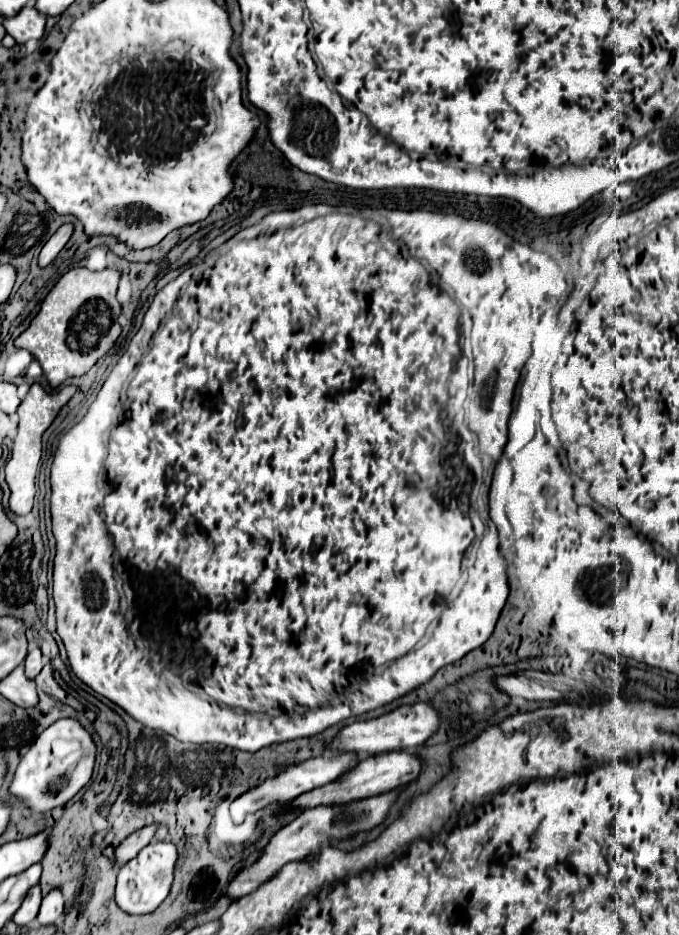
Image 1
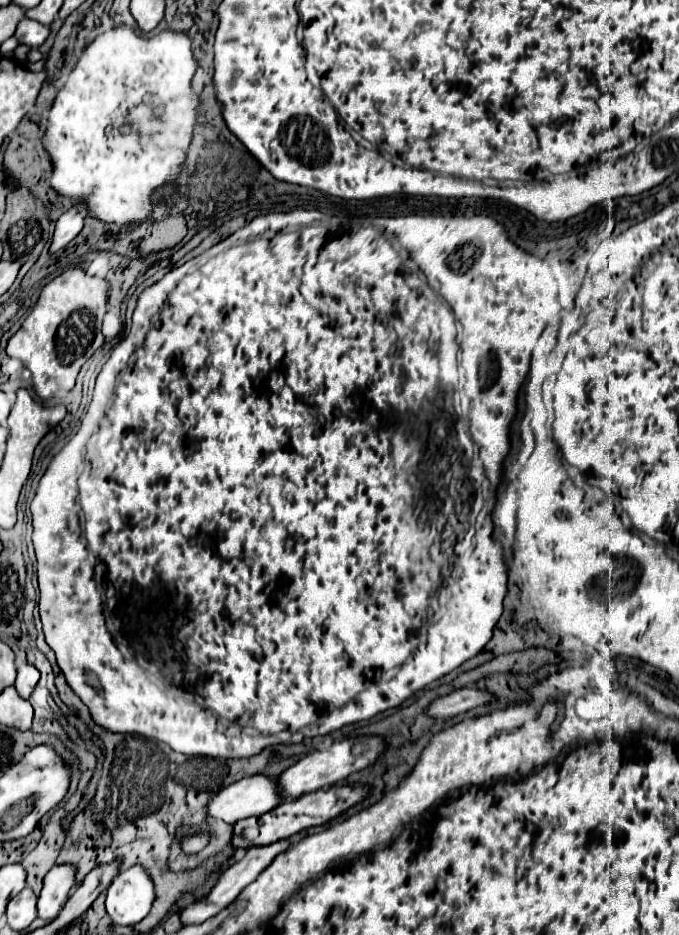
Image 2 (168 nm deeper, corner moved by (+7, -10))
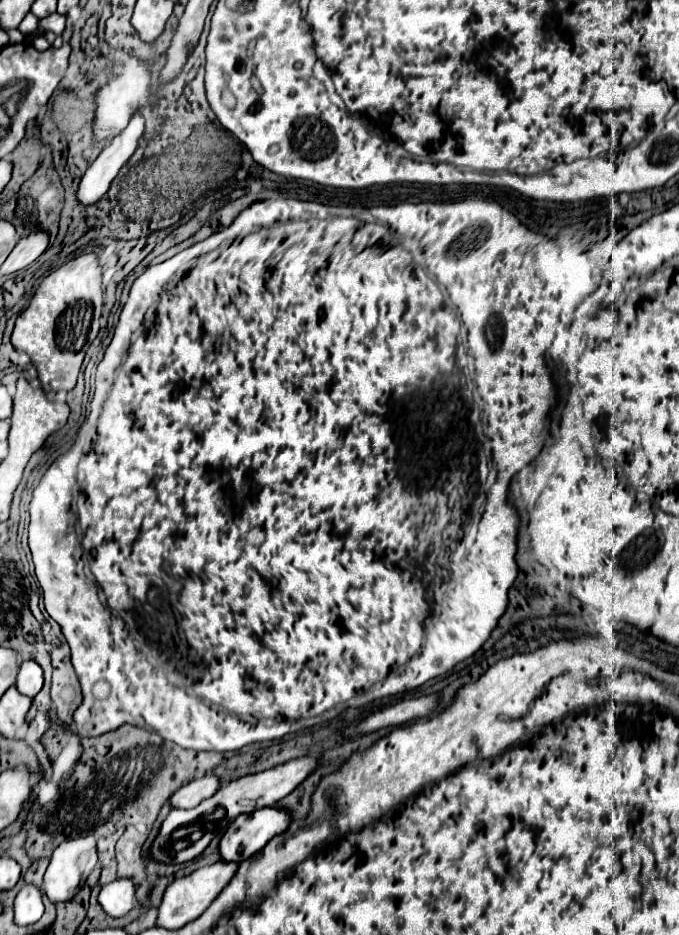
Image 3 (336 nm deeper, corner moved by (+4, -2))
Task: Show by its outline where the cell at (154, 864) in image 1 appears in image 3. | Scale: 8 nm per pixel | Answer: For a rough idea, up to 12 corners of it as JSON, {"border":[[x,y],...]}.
{"border":[[118,877],[102,887],[98,901],[110,917],[136,907],[136,885]]}

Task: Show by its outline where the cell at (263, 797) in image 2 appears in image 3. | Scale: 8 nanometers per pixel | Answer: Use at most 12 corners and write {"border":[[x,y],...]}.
{"border":[[216,775],[194,779],[172,795],[178,809],[192,809],[220,789]]}

